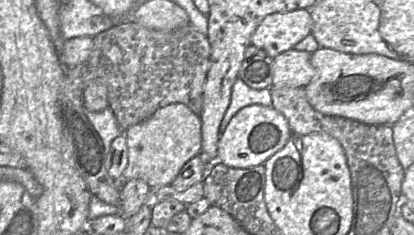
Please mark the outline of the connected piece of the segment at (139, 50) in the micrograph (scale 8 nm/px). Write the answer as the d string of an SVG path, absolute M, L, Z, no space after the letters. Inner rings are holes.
M132 21L95 35L93 42L92 53L86 61L76 66L63 67L63 80L58 93L62 134L92 196L120 207L119 187L123 178L112 179L108 175L106 148L85 114L84 88L91 82L100 83L106 88L109 108L122 130L146 120L157 109L171 103L182 103L200 117L210 44L207 37L191 25L160 31Z

